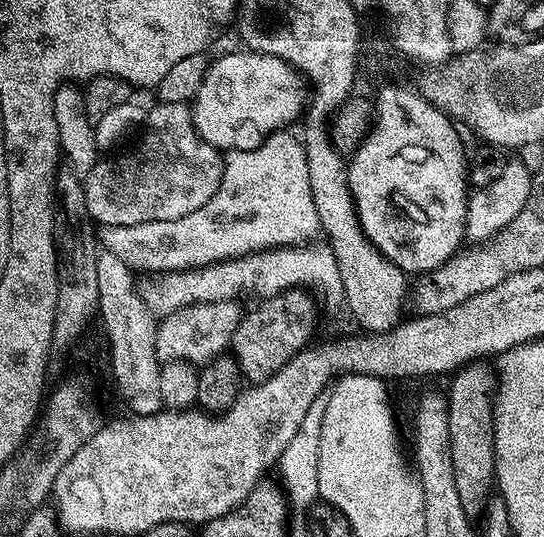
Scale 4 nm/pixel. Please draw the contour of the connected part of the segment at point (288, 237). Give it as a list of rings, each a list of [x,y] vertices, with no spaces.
[[[277,132],[268,135],[263,144],[253,150],[229,150],[224,160],[224,171],[222,180],[218,184],[218,192],[198,208],[198,212],[190,212],[190,216],[182,216],[178,220],[158,220],[157,222],[147,222],[146,224],[134,224],[133,226],[100,226],[98,230],[98,242],[107,253],[118,256],[124,264],[134,272],[149,274],[171,274],[173,272],[183,272],[186,270],[199,270],[205,266],[214,266],[217,262],[226,262],[236,258],[248,258],[249,255],[259,254],[266,250],[285,248],[288,246],[298,246],[308,244],[313,241],[312,237],[321,233],[318,208],[314,206],[314,195],[310,192],[310,168],[306,165],[306,152],[304,151],[303,141],[296,138],[292,132]]]

